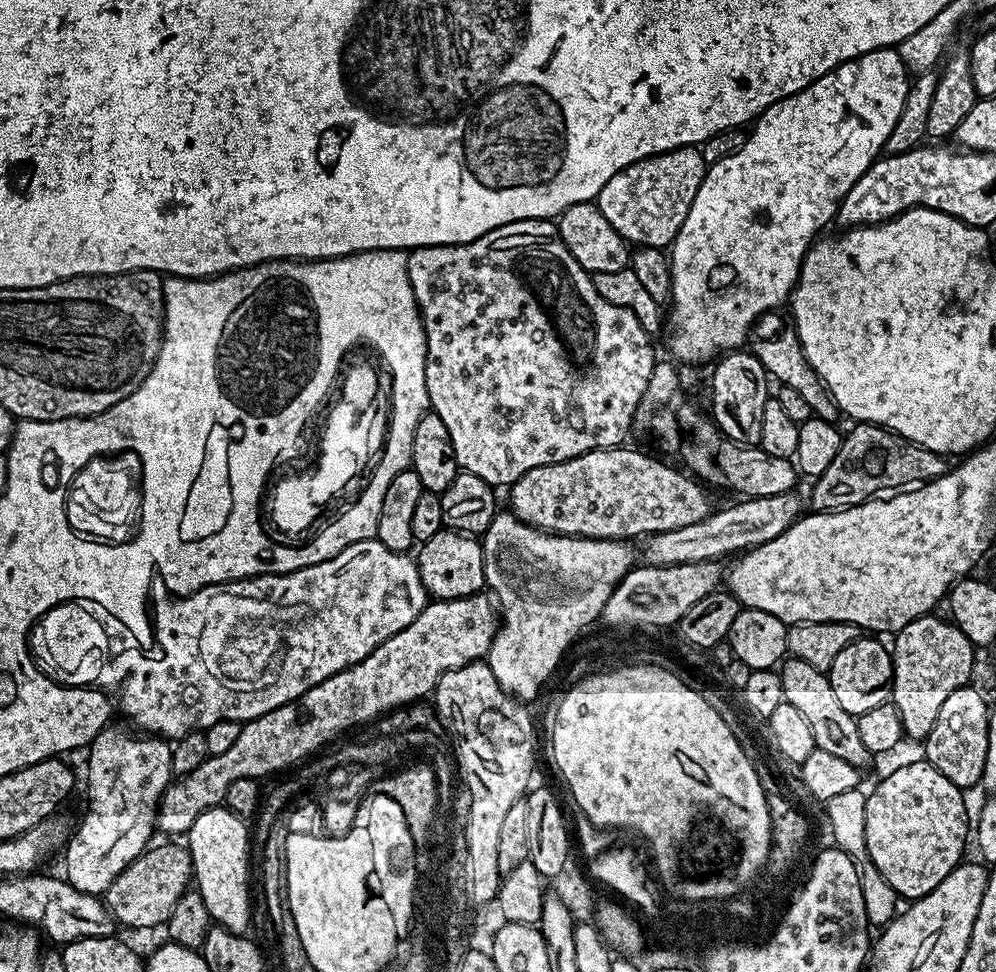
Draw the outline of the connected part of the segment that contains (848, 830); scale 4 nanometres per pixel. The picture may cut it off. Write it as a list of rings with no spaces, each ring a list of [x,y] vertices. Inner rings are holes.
[[[860,788],[846,790],[846,794],[838,794],[835,798],[826,801],[828,820],[832,823],[832,836],[835,847],[841,848],[844,853],[856,862],[860,870],[860,885],[862,886],[862,902],[866,902],[866,918],[869,925],[883,926],[896,919],[898,915],[898,897],[896,891],[878,874],[874,862],[870,862],[866,850],[866,796]]]

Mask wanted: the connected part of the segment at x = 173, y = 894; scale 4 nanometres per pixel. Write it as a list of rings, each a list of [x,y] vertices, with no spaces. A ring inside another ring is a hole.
[[[168,842],[149,847],[103,893],[102,899],[108,905],[117,925],[128,928],[156,928],[167,925],[170,910],[184,892],[189,891],[193,883],[192,856],[187,847],[180,842]],[[157,847],[157,848],[156,848]]]

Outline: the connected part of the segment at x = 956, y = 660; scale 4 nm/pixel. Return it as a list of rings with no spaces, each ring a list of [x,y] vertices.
[[[929,614],[910,622],[895,633],[891,641],[892,653],[892,695],[891,704],[898,710],[898,718],[902,718],[905,737],[910,741],[923,742],[934,730],[934,722],[938,719],[938,710],[942,710],[942,702],[954,694],[956,688],[963,688],[972,676],[972,663],[978,655],[977,649],[958,630],[951,619],[939,620],[936,614]]]

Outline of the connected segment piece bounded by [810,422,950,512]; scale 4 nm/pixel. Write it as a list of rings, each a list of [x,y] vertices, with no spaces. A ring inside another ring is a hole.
[[[856,422],[851,427],[849,432],[843,433],[838,454],[834,454],[830,467],[821,476],[815,477],[810,505],[813,512],[837,512],[839,508],[865,504],[893,490],[927,484],[949,470],[949,457],[939,456],[934,450],[926,450],[926,446],[910,442],[883,424]]]

